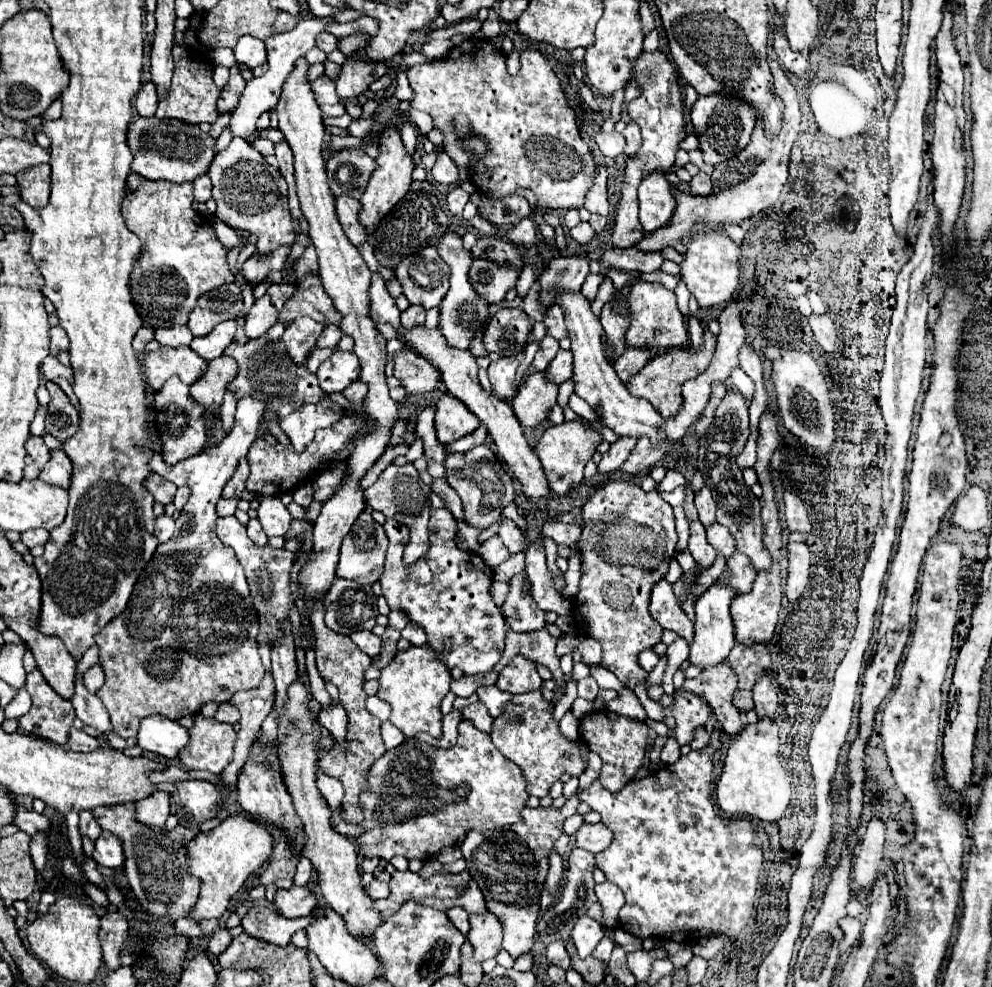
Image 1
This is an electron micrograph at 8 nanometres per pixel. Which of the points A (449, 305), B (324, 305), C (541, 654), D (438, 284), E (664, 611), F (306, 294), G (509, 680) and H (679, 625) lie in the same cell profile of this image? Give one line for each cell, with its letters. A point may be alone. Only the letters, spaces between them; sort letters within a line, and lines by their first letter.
A
B F
C
D
E H
G

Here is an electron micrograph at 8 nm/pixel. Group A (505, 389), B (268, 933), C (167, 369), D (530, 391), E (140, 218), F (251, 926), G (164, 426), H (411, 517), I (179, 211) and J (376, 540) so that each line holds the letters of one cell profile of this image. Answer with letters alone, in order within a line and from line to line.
A
B F
C
D
E I
G
H
J

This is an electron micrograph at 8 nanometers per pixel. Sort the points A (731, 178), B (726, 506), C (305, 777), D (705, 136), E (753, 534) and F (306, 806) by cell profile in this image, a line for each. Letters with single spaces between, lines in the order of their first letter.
A
B E
C F
D

